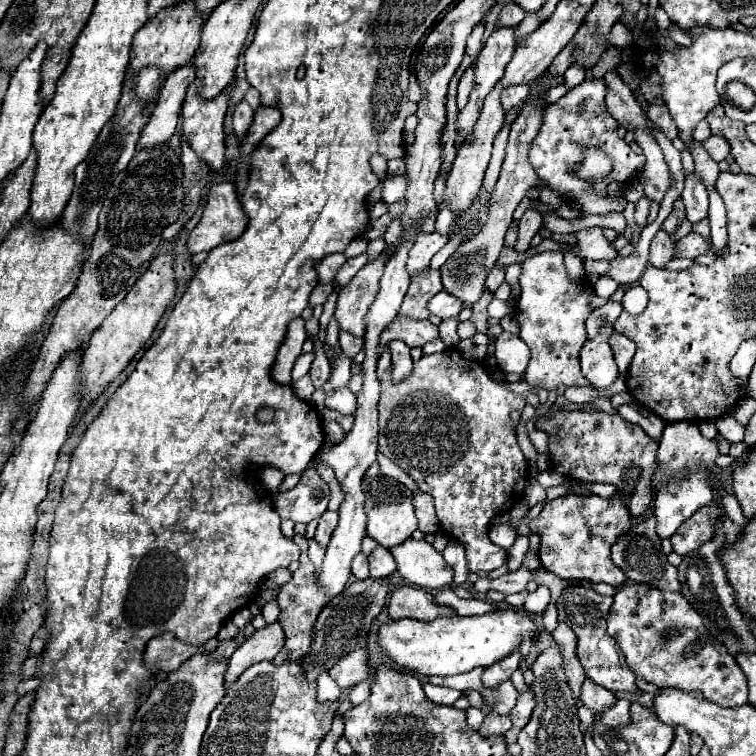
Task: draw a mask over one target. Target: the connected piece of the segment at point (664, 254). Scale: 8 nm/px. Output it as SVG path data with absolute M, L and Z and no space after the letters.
M663 229L657 231L657 235L653 237L651 241L651 251L649 251L649 263L653 267L659 267L663 269L667 261L673 259L673 241L671 241L671 235Z

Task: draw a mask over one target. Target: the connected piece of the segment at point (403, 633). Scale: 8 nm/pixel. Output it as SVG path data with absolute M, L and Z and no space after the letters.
M495 609L475 617L441 617L433 621L399 619L379 629L379 643L395 667L407 667L417 675L457 675L475 667L489 667L511 651L519 649L523 639L537 639L537 627L531 617L515 609Z

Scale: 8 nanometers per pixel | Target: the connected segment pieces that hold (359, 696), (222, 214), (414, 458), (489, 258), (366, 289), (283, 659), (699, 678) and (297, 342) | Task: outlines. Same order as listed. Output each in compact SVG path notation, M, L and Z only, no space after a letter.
M363 681L363 683L357 683L351 691L349 691L349 701L353 703L353 705L359 705L359 703L363 703L367 697L369 697L369 691L371 691L371 681Z
M217 183L209 189L207 205L197 227L189 233L191 253L211 251L217 245L235 241L247 227L247 215L239 203L233 183Z
M449 349L435 355L423 355L413 363L413 373L401 383L391 381L391 367L381 377L379 451L407 471L421 491L433 495L439 523L449 537L465 547L467 569L471 573L489 573L507 561L507 553L499 545L491 543L487 531L489 521L495 515L507 513L523 499L527 459L519 449L511 425L511 413L525 405L527 395L507 391L503 383L493 381L481 363L463 359L461 353Z
M537 95L529 105L523 107L523 111L519 113L517 121L511 125L511 133L509 133L509 143L507 143L507 155L503 161L503 169L499 175L499 181L495 185L493 197L491 197L491 207L489 207L489 217L483 223L481 231L475 233L473 237L469 237L463 245L457 247L457 251L445 261L445 265L441 267L441 279L443 279L443 287L451 293L451 295L461 295L463 301L469 299L469 303L475 303L481 297L481 291L485 287L485 277L491 271L493 263L499 257L499 251L503 247L503 237L505 231L509 229L511 221L513 221L513 211L517 209L517 205L521 203L521 199L525 197L527 189L533 185L539 185L541 181L537 179L537 175L533 173L533 167L527 161L527 151L529 145L533 141L533 137L537 135L539 127L541 127L541 119L543 119L543 107L535 107L535 103L541 101L543 95Z
M379 255L377 261L367 263L343 287L335 309L335 321L339 323L339 331L349 331L357 337L365 335L363 317L369 311L369 305L373 303L379 291L379 279L383 275L383 267L385 267L385 255Z
M295 535L293 541L295 541L295 543L299 545L299 549L301 549L301 557L299 557L299 563L301 563L301 565L299 565L299 569L293 573L291 581L285 583L285 585L281 587L281 591L279 591L279 595L277 595L277 603L279 603L279 607L281 607L279 621L281 621L283 629L285 629L287 641L285 641L285 645L281 647L281 651L277 653L277 657L273 659L275 665L299 661L299 659L307 653L307 649L309 649L309 645L311 645L311 635L313 635L311 629L313 629L313 623L315 623L317 615L321 613L321 609L323 609L323 605L325 605L325 593L323 593L321 587L315 583L315 567L313 567L313 563L311 563L309 557L307 557L307 539L301 537L301 535Z
M623 585L619 587L613 607L607 615L607 627L609 635L625 653L629 669L659 689L673 687L681 691L699 691L707 701L721 707L739 707L747 703L747 679L741 667L737 665L735 657L727 653L725 645L705 629L699 613L681 593L663 593L651 585Z
M301 317L293 319L289 323L287 337L285 337L285 341L283 341L283 345L281 345L279 353L277 353L277 361L273 365L273 377L279 377L285 383L291 383L291 369L293 369L295 359L302 353L302 346L305 343L305 339L307 339L305 321Z

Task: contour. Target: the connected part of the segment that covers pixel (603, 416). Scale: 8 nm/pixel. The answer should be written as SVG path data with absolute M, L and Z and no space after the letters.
M557 411L551 419L545 419L539 429L549 437L549 457L551 465L557 473L579 479L579 481L593 481L593 483L611 483L621 485L623 469L627 465L637 465L643 469L641 481L635 487L635 493L627 501L627 509L633 517L645 515L651 507L653 493L651 493L651 477L653 467L657 467L657 441L653 441L639 425L633 425L621 415L607 415L607 413L589 413L589 411Z

